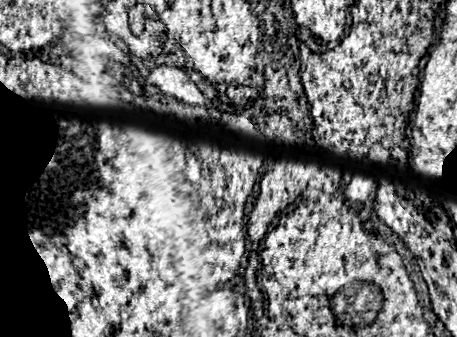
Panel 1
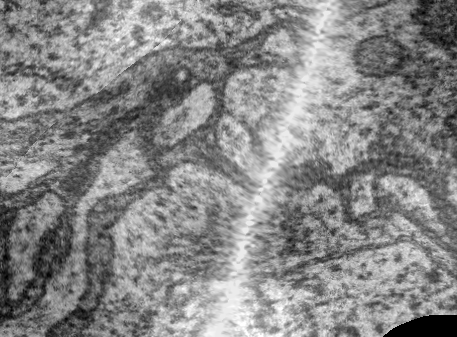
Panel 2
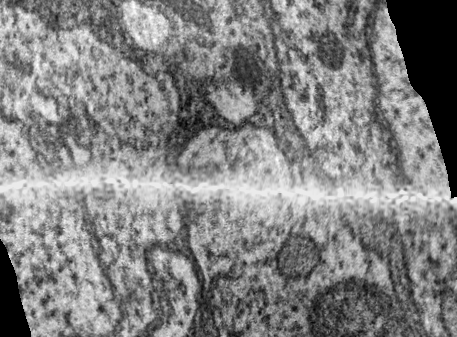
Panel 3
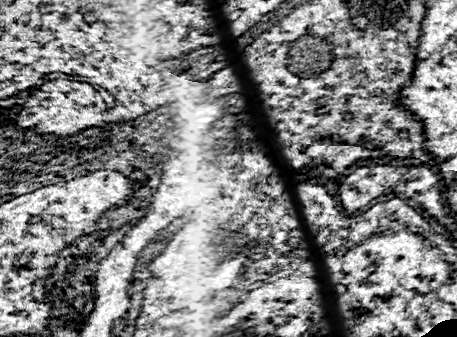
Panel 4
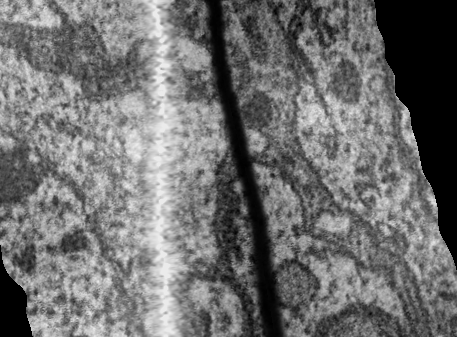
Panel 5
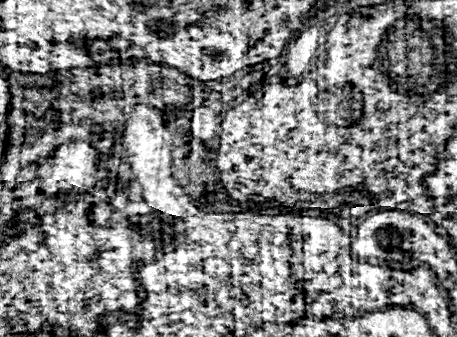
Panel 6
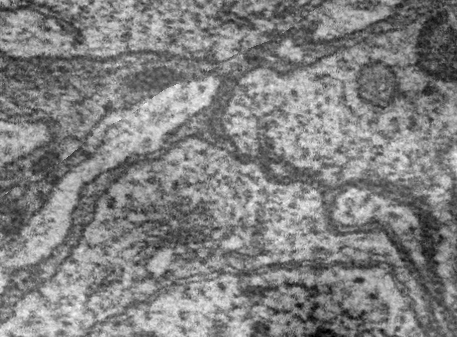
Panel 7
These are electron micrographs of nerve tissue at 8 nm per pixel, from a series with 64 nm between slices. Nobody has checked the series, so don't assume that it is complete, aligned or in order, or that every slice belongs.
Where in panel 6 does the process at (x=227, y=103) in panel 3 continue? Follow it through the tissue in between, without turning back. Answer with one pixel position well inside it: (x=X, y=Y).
(x=204, y=121)

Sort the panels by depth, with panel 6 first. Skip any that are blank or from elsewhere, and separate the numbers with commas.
6, 5, 3, 2, 7, 4, 1

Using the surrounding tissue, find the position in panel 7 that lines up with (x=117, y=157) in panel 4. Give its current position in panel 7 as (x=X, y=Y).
(x=65, y=100)

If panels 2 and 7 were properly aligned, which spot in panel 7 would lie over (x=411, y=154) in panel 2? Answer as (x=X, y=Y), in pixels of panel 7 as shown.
(x=404, y=183)

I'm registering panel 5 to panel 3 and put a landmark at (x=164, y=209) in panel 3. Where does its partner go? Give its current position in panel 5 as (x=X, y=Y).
(x=202, y=243)

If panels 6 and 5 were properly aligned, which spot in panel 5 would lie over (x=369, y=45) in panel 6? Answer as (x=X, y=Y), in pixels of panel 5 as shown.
(x=362, y=296)

